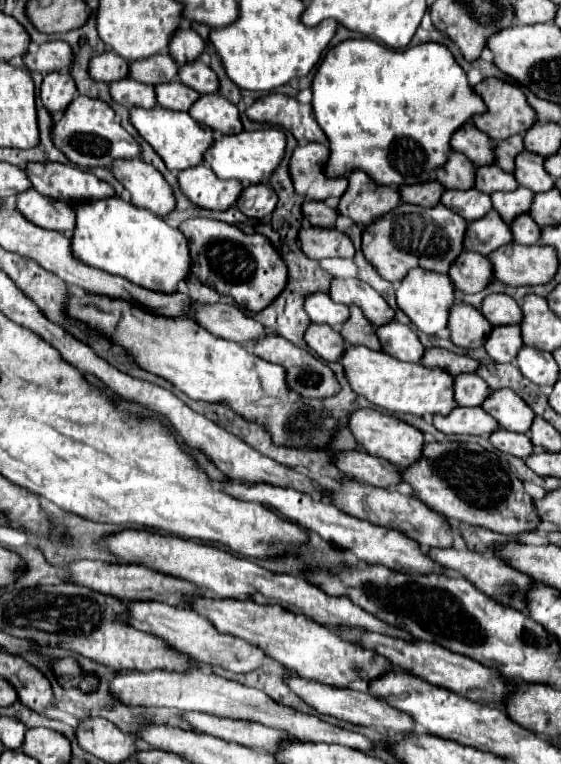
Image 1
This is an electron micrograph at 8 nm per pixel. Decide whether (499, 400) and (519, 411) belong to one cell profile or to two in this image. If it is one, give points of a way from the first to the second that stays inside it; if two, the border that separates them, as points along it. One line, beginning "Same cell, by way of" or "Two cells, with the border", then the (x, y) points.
Same cell, by way of (516, 416)

